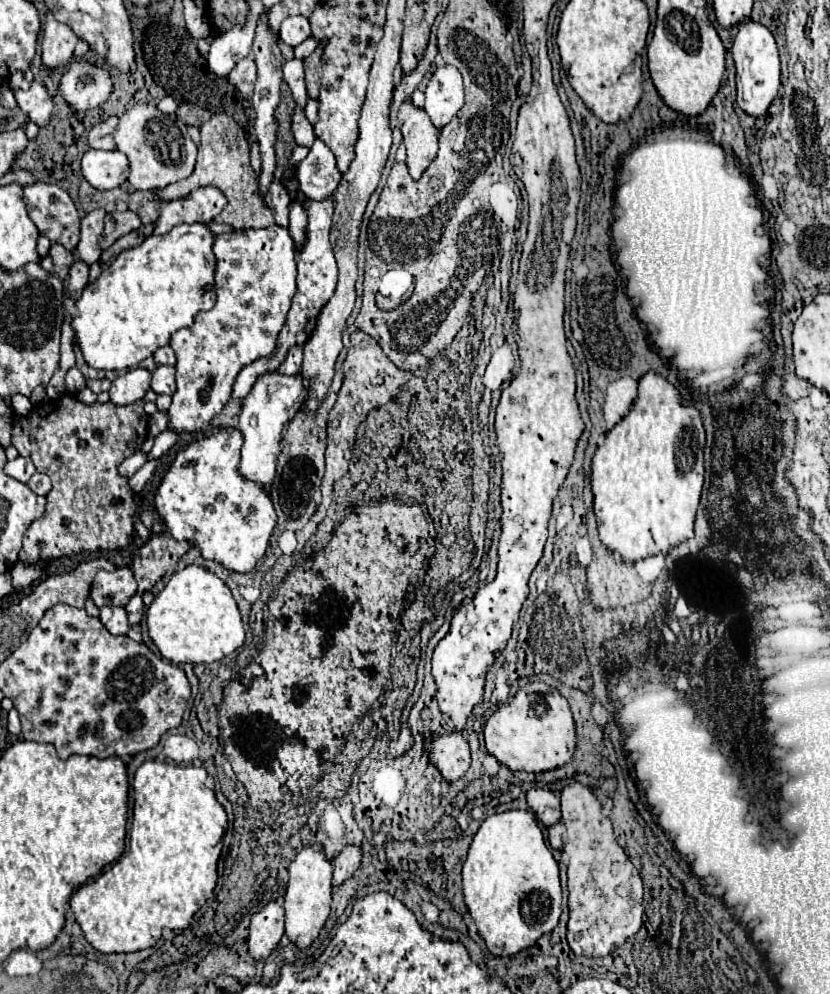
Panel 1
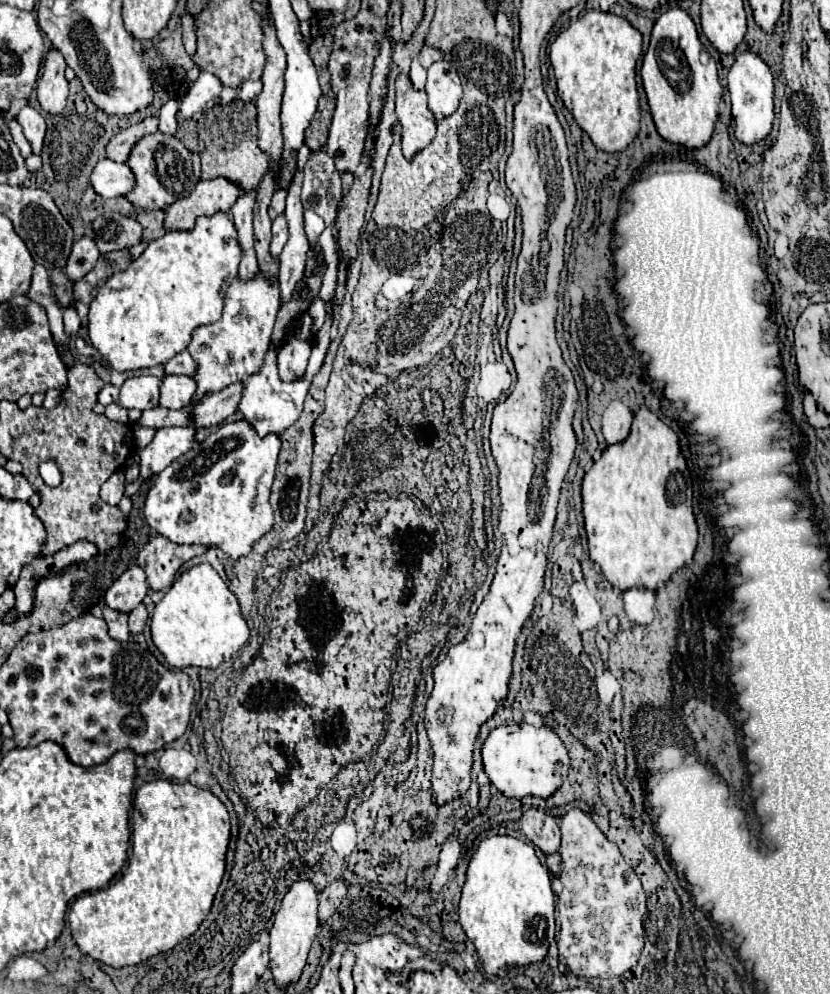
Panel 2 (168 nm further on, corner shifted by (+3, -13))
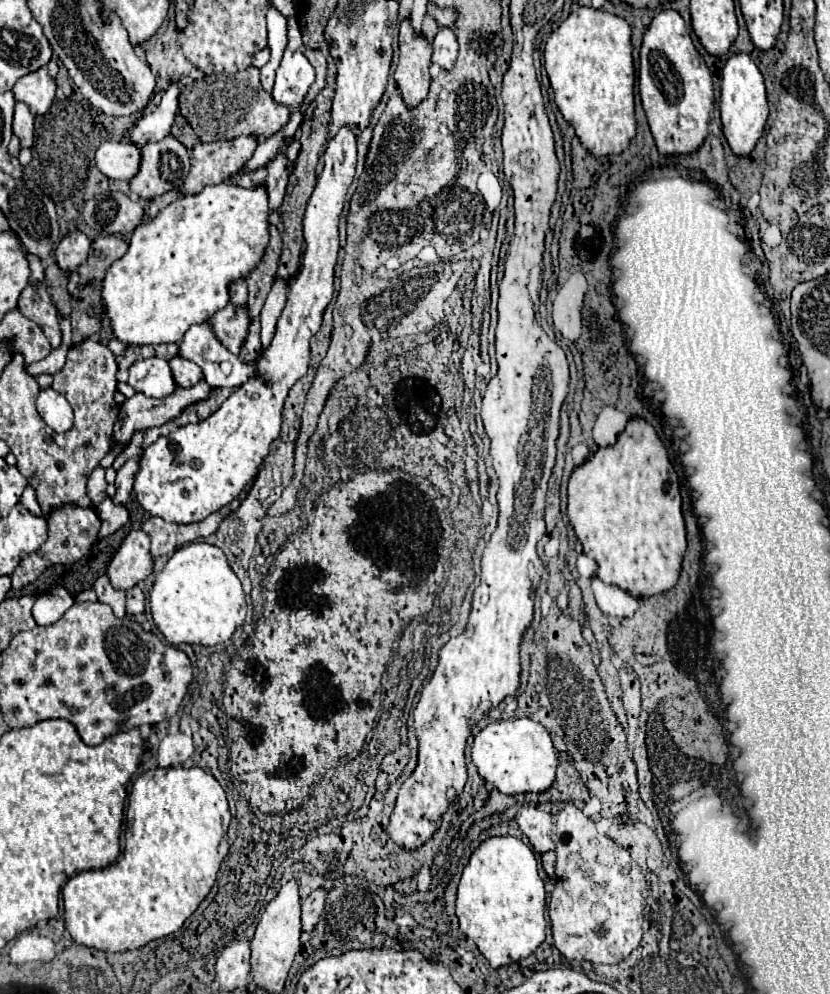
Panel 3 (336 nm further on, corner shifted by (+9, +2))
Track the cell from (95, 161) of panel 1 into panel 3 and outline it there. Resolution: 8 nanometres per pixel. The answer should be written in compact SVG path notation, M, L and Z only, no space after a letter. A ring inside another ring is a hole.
M102 142L96 150L98 170L114 180L132 180L140 168L140 148L130 142Z

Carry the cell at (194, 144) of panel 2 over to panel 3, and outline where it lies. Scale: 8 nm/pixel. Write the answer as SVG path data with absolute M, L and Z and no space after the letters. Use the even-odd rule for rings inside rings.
M178 112L176 118L174 118L174 124L172 124L172 136L176 140L180 140L188 150L194 148L194 144L198 142L198 136L194 134L194 130L190 128L190 124L186 122L186 118Z

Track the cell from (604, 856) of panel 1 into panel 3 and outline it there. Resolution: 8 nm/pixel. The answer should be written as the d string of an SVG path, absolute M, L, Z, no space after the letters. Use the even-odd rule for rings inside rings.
M566 804L562 812L556 814L556 880L554 880L554 892L550 896L550 922L552 922L552 936L554 936L554 946L560 950L562 956L566 956L568 960L588 960L592 964L618 964L620 960L624 960L642 940L642 922L644 922L644 906L646 906L646 898L648 898L648 882L644 878L644 874L640 872L638 864L630 858L630 854L624 848L618 848L616 842L612 838L608 838L606 834L600 834L596 830L596 824L582 814L580 808L576 808L574 804Z

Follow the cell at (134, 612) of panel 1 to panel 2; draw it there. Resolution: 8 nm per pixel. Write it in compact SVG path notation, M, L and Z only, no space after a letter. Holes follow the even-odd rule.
M140 603L130 615L128 615L128 625L130 625L130 633L136 635L136 633L142 633L144 625L148 621L148 613L146 613L146 607Z

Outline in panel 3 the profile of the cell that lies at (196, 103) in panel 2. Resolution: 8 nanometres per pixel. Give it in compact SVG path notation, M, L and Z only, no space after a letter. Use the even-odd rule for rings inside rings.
M172 82L168 90L162 96L160 106L150 112L148 116L142 116L134 122L134 126L128 132L128 138L132 144L148 144L158 142L170 134L170 126L174 122L174 114L178 110L178 96L180 96L180 82Z

